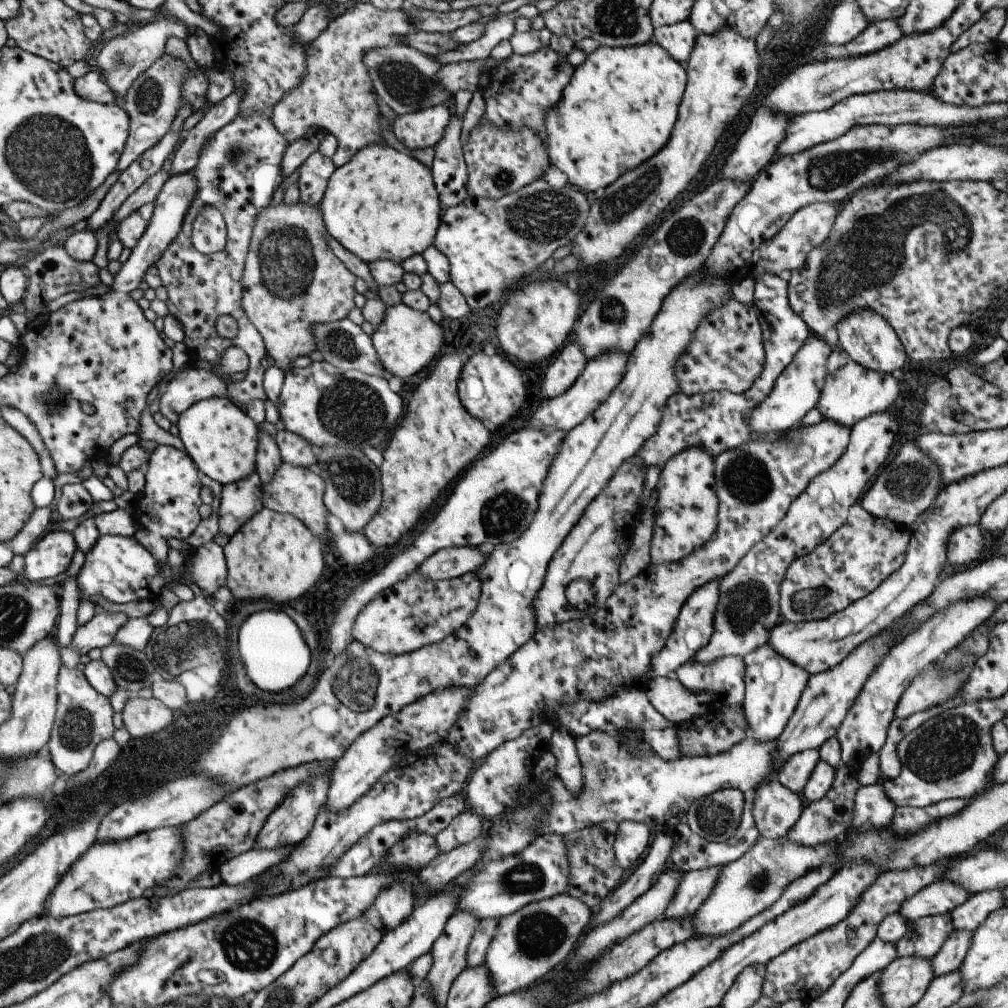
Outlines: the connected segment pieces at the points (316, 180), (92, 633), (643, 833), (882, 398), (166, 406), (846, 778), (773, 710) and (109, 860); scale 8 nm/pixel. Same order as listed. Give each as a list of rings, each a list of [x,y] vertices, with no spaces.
[[[313,151],[305,162],[297,167],[298,200],[303,205],[317,207],[324,194],[327,179],[335,169],[336,166],[329,157]]]
[[[97,612],[83,625],[77,625],[70,645],[58,648],[62,666],[75,669],[79,656],[97,654],[112,642],[112,636],[126,618],[123,613]]]
[[[633,821],[618,822],[612,842],[618,865],[625,870],[633,866],[633,862],[637,862],[649,847],[652,835],[646,824]]]
[[[834,346],[828,356],[827,374],[815,408],[823,419],[851,428],[867,415],[884,411],[894,405],[899,394],[898,375],[863,368],[853,362],[847,353]]]
[[[188,368],[177,373],[176,376],[166,380],[165,392],[159,398],[158,411],[170,422],[175,423],[177,417],[194,402],[211,397],[226,397],[226,386],[229,380],[218,378],[213,372],[205,369]]]
[[[839,763],[834,769],[834,779],[831,788],[819,799],[805,803],[797,822],[789,829],[785,838],[803,846],[815,846],[829,841],[835,841],[847,832],[847,824],[852,821],[854,796],[861,786],[857,781],[858,766]]]
[[[767,643],[747,653],[742,657],[742,661],[744,697],[741,706],[748,724],[748,732],[760,741],[776,739],[793,714],[809,674],[776,653]]]
[[[161,827],[140,832],[123,840],[93,843],[69,865],[64,875],[51,888],[51,892],[43,901],[43,916],[61,918],[67,915],[78,915],[95,909],[108,909],[120,905],[129,899],[146,895],[152,887],[159,886],[163,881],[174,875],[176,866],[182,857],[182,827]]]

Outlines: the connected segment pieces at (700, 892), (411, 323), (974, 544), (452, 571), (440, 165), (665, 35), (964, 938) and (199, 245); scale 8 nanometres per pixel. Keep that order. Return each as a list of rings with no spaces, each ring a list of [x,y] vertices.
[[[714,866],[684,873],[674,897],[664,910],[663,918],[691,917],[711,894],[722,868]]]
[[[399,303],[386,307],[385,316],[374,328],[370,339],[376,352],[376,361],[390,376],[403,379],[417,374],[438,357],[439,348],[443,344],[443,331],[427,317],[427,313],[417,312]]]
[[[976,525],[952,530],[946,540],[946,560],[953,566],[973,565],[983,550],[983,538]]]
[[[478,547],[442,548],[428,556],[418,571],[432,581],[460,577],[465,573],[475,573],[485,562],[486,551]]]
[[[451,112],[442,139],[433,146],[434,157],[429,170],[443,209],[457,206],[468,195],[468,174],[459,142],[460,126],[461,118]]]
[[[688,20],[657,27],[652,29],[652,34],[653,41],[682,65],[689,58],[697,35]]]
[[[953,930],[939,947],[938,953],[931,959],[934,976],[958,970],[968,949],[972,932],[968,930]]]
[[[207,205],[201,207],[193,218],[189,241],[201,254],[223,250],[226,243],[226,226],[217,209]]]

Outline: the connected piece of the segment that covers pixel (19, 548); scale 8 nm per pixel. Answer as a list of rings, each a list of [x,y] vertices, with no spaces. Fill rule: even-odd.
[[[48,506],[36,507],[23,528],[9,540],[8,543],[13,555],[24,556],[42,537],[42,531],[50,519]]]

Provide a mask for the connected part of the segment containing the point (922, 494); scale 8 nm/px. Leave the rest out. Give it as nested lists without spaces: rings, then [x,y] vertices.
[[[911,441],[902,444],[893,460],[875,476],[859,503],[870,515],[908,527],[929,508],[941,488],[940,468]]]

